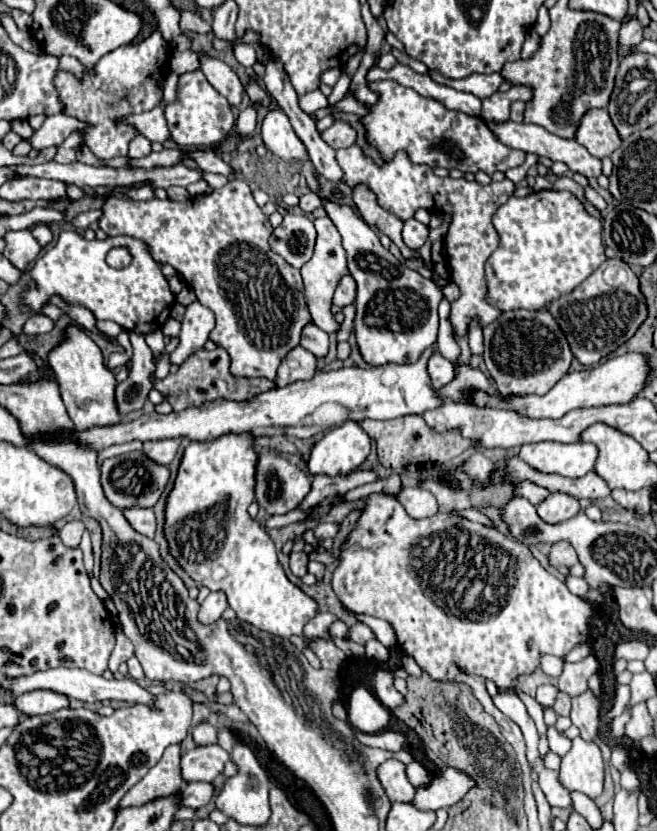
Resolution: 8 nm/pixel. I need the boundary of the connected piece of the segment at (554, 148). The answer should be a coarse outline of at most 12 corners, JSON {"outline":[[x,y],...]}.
{"outline":[[490,124],[498,140],[528,154],[564,162],[586,178],[602,160],[576,140],[562,140],[536,124]]}

